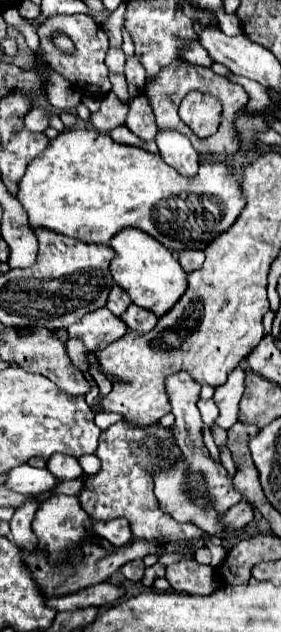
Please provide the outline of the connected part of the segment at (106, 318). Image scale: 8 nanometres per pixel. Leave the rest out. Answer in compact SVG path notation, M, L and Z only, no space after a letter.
M106 307L88 313L80 323L70 325L68 333L72 339L82 339L90 351L104 349L126 333L126 323L120 317L112 315Z

